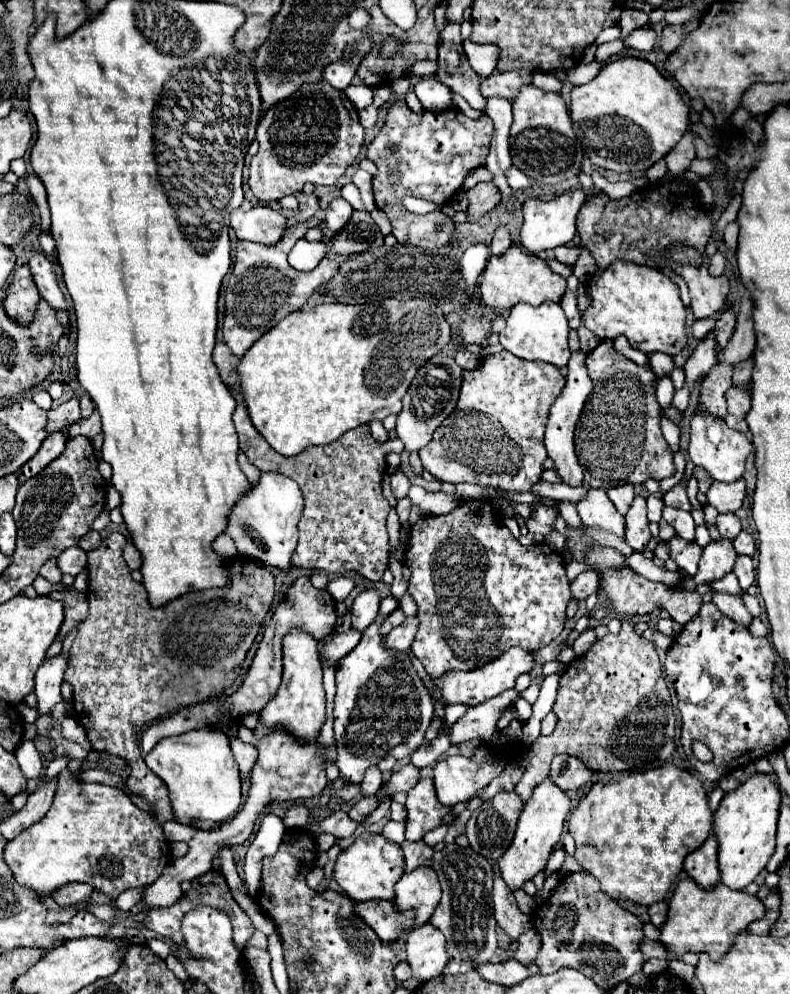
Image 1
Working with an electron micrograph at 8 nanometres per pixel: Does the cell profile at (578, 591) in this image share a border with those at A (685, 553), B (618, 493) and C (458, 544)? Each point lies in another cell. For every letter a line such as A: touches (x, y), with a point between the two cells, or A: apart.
A: apart
B: apart
C: touches (569, 590)

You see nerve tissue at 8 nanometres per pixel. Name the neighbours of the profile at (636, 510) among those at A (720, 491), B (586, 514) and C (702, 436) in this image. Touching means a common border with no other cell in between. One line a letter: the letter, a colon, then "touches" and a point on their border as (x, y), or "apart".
A: apart
B: touches (624, 526)
C: apart

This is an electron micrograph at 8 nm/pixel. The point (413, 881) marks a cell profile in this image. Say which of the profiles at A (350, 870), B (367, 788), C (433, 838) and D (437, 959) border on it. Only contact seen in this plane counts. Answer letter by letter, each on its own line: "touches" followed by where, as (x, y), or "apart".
A: touches (394, 886)
B: apart
C: apart
D: touches (421, 925)

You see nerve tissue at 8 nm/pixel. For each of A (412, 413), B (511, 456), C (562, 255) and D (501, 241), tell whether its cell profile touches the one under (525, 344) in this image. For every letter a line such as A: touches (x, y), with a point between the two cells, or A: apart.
A: apart
B: touches (531, 360)
C: apart
D: apart

